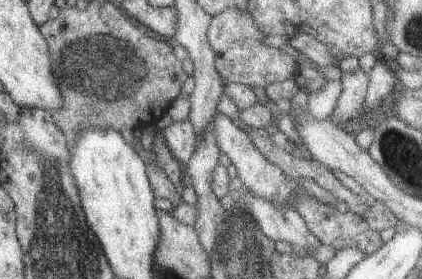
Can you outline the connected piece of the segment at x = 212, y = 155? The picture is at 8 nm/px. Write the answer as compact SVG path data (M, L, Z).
M208 130L208 134L204 134L204 138L198 142L194 154L190 156L190 160L188 160L186 166L184 166L184 172L186 172L186 174L190 176L190 180L192 180L192 190L194 190L194 194L196 194L196 208L198 208L198 216L196 216L192 228L194 228L194 234L196 234L196 238L198 238L200 250L208 256L208 260L212 258L212 250L214 250L214 246L216 246L216 232L218 232L218 226L228 218L228 212L222 210L220 200L214 198L212 188L210 188L210 174L212 174L212 170L218 166L218 156L220 156L220 152L218 152L218 148L216 148L214 136L212 136L212 132Z

